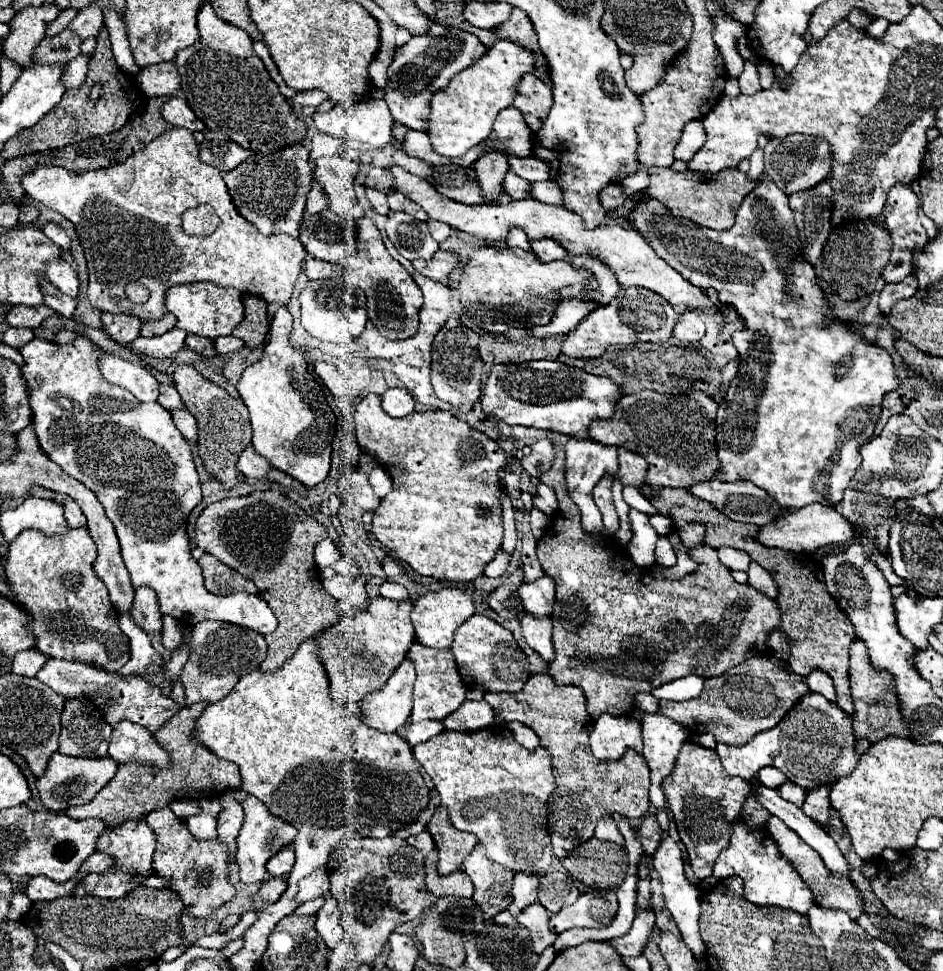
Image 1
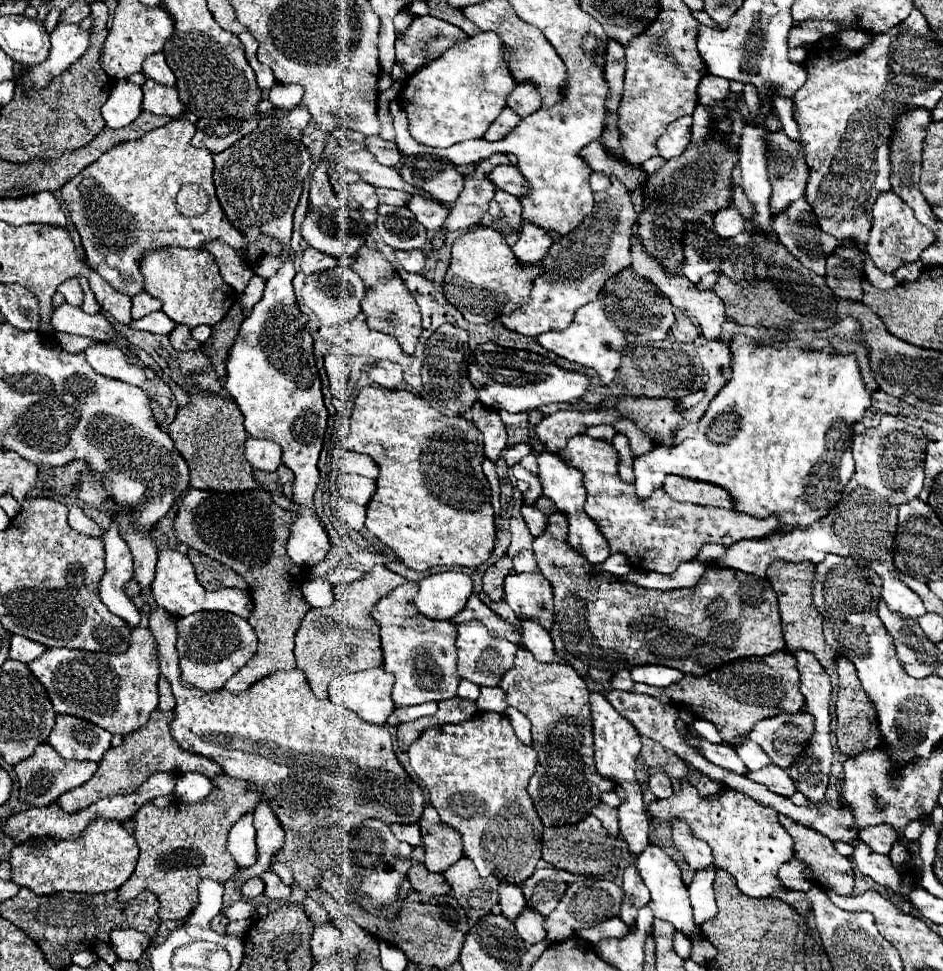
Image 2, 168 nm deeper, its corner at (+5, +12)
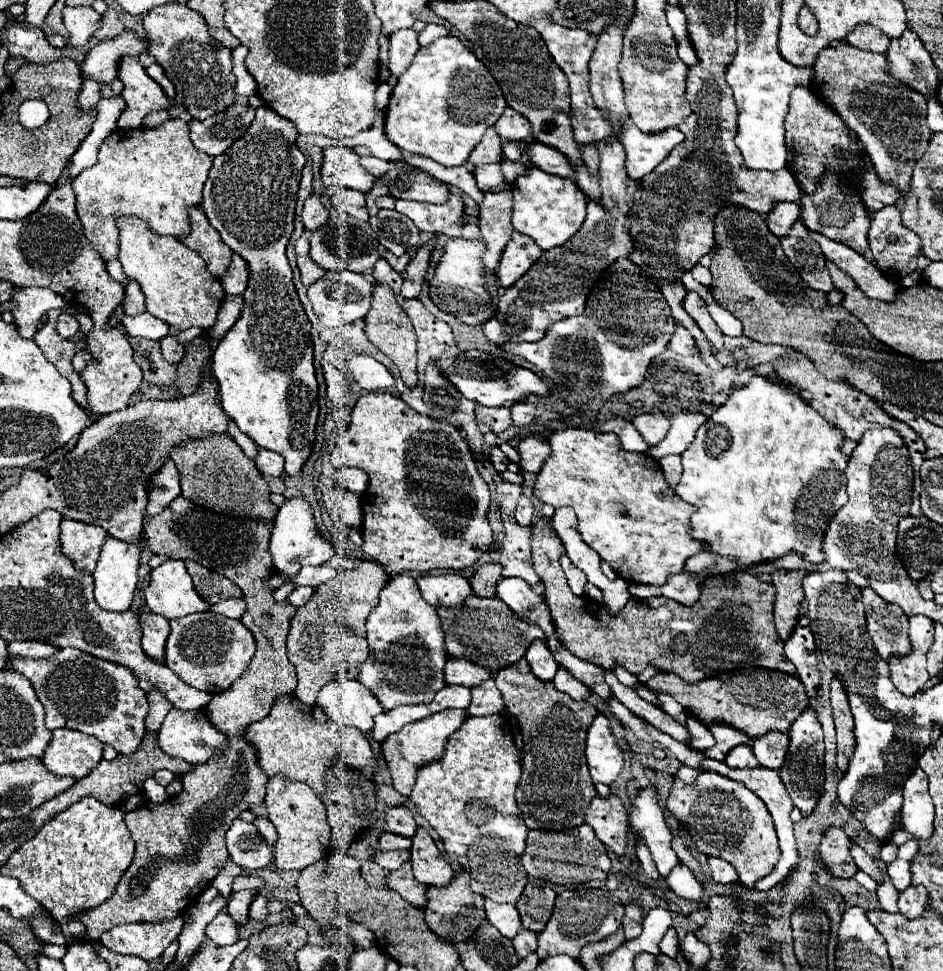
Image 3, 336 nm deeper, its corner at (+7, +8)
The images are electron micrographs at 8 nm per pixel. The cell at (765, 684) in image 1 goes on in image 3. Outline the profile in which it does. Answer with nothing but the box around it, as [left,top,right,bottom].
[645,668,809,738]

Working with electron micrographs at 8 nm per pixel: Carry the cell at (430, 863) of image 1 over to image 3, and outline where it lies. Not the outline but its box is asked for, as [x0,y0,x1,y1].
[385,862,427,908]

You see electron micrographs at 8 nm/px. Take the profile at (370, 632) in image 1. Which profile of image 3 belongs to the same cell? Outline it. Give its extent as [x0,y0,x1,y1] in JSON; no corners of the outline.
[287,560,387,706]

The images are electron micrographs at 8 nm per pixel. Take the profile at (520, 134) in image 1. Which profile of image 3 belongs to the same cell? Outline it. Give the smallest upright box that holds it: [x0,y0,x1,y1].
[469,126,501,166]

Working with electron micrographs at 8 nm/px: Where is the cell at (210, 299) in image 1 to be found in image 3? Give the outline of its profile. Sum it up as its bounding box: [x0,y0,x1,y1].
[117,216,225,330]

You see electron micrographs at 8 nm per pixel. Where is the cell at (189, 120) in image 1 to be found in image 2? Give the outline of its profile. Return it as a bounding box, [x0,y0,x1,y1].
[141,80,183,118]

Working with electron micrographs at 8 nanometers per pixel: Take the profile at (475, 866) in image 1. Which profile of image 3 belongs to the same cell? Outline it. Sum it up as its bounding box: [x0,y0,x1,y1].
[423,870,485,944]

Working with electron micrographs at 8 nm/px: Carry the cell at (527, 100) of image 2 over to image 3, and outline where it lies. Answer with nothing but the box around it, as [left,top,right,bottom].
[495,108,531,140]

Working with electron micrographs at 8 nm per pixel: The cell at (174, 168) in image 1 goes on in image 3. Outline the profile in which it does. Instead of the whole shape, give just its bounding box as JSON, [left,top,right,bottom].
[73,118,213,262]

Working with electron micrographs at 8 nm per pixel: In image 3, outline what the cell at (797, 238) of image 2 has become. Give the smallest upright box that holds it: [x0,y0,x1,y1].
[781,222,833,292]

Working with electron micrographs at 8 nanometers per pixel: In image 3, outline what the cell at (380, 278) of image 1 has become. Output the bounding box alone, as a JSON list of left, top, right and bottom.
[365,284,417,388]

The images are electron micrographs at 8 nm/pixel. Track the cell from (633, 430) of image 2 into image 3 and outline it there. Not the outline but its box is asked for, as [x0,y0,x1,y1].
[631,414,669,446]

